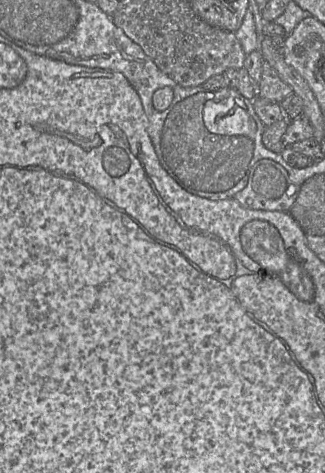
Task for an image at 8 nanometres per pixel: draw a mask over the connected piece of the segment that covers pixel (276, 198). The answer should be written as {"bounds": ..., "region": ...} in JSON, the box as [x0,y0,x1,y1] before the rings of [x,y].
{"bounds":[234,159,300,212],"region":[[[261,159],[251,170],[247,185],[234,198],[253,210],[289,212],[300,191],[288,172],[271,159]]]}

